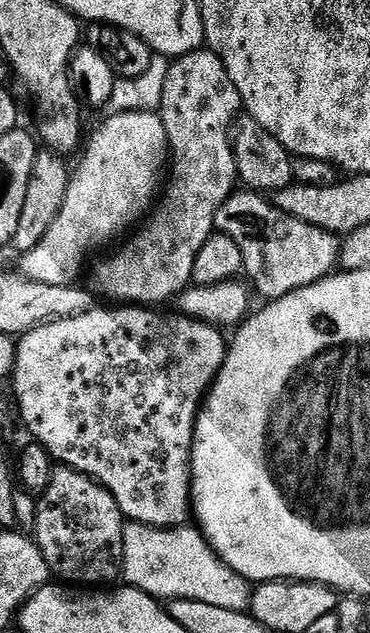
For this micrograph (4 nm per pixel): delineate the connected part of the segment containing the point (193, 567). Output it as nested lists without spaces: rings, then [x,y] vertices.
[[[129,521],[123,531],[121,571],[126,586],[156,597],[162,603],[196,599],[199,603],[240,613],[246,612],[249,607],[250,582],[217,558],[205,534],[189,523],[178,525],[175,529],[156,529],[138,521]]]

